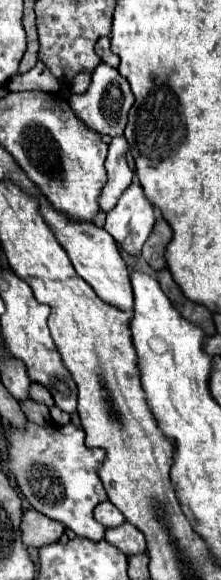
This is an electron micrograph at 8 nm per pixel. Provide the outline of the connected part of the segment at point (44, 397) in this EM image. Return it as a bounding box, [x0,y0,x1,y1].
[29,383,53,407]

